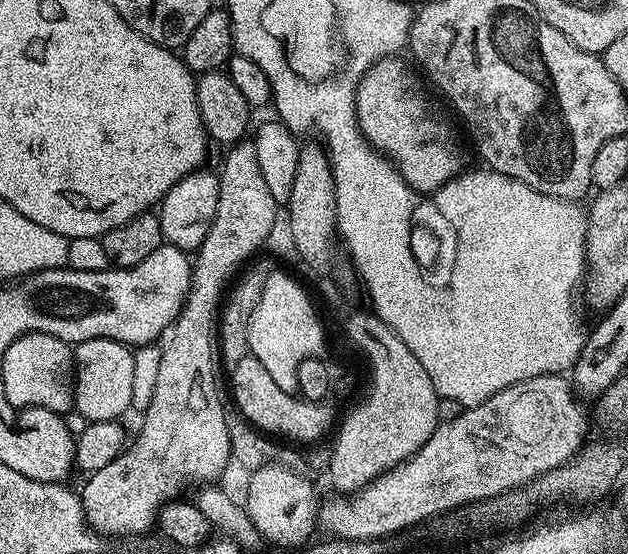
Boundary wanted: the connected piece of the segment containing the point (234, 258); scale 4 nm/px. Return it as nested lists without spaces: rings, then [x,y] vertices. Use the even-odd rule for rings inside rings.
[[[243,138],[238,143],[229,145],[225,152],[222,172],[217,173],[220,202],[216,202],[216,218],[212,218],[212,226],[193,257],[190,269],[190,293],[182,304],[182,313],[169,329],[170,341],[166,345],[161,345],[162,354],[156,388],[153,391],[151,405],[141,417],[143,418],[142,429],[138,432],[138,441],[135,444],[133,441],[125,452],[121,452],[112,462],[108,462],[104,470],[89,473],[85,477],[86,485],[80,488],[82,509],[86,511],[86,519],[90,521],[90,527],[106,538],[138,536],[149,528],[153,529],[158,523],[158,513],[162,511],[164,505],[179,499],[185,493],[182,491],[189,484],[209,485],[217,481],[214,479],[232,464],[228,422],[224,422],[224,410],[227,405],[218,393],[218,380],[214,377],[216,325],[220,320],[220,305],[224,300],[226,279],[234,271],[237,273],[255,255],[253,252],[269,238],[280,208],[275,204],[272,193],[269,192],[264,178],[260,175],[260,165],[256,163],[256,146],[253,139]]]

